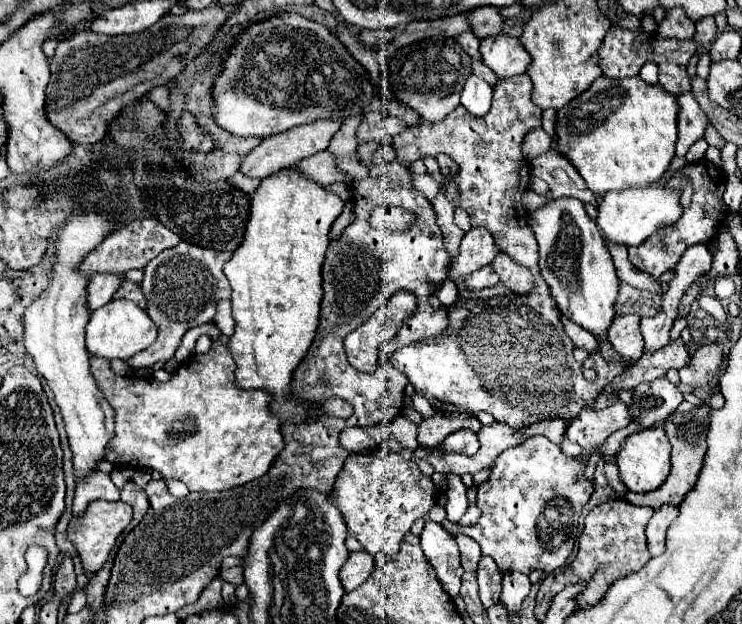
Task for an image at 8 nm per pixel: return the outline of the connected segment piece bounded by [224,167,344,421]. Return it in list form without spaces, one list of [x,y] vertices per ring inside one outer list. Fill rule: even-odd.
[[[282,167],[282,171],[276,171],[274,175],[268,175],[260,181],[260,185],[256,187],[256,191],[250,195],[250,219],[246,221],[246,231],[244,231],[244,243],[234,251],[232,259],[224,265],[224,273],[232,285],[232,311],[234,311],[234,321],[236,321],[236,329],[234,329],[234,335],[230,337],[230,353],[236,361],[236,385],[238,387],[244,387],[244,389],[264,389],[268,393],[272,393],[274,397],[274,411],[286,419],[286,417],[292,417],[294,421],[302,421],[302,417],[308,415],[308,407],[302,405],[302,403],[296,403],[290,399],[288,395],[288,387],[290,387],[290,377],[292,377],[292,371],[296,369],[296,365],[302,361],[302,357],[306,355],[312,339],[314,339],[314,331],[318,327],[318,311],[320,311],[320,299],[322,299],[322,277],[320,277],[320,267],[322,267],[322,261],[324,261],[324,253],[328,249],[328,243],[330,243],[330,227],[332,223],[336,221],[336,217],[342,213],[342,207],[344,207],[344,201],[328,191],[326,187],[322,187],[320,183],[312,181],[310,177],[302,175],[300,171],[296,171],[294,167]]]

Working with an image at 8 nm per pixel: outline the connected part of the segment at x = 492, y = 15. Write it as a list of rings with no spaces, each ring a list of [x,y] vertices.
[[[476,7],[476,9],[470,13],[470,23],[472,23],[474,35],[476,35],[478,39],[484,39],[484,37],[502,33],[504,21],[506,21],[506,19],[502,17],[502,13],[500,13],[496,7]]]

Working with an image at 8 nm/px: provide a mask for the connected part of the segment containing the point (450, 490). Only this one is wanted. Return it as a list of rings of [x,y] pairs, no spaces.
[[[446,475],[448,479],[448,487],[446,487],[446,497],[448,497],[448,505],[446,505],[446,513],[448,519],[458,523],[460,517],[464,515],[468,501],[466,501],[466,487],[462,483],[462,479],[458,475]]]

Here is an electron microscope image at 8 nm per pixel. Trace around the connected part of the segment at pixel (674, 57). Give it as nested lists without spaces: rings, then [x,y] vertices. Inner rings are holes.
[[[610,27],[608,35],[602,41],[600,47],[600,67],[604,71],[604,75],[608,77],[634,77],[638,75],[640,67],[646,61],[652,61],[658,65],[660,77],[658,83],[672,95],[682,95],[690,91],[690,77],[686,73],[686,65],[690,61],[690,57],[696,53],[698,45],[694,39],[688,41],[678,41],[678,39],[662,39],[656,33],[642,33],[636,35],[632,31],[624,31],[618,27]]]

